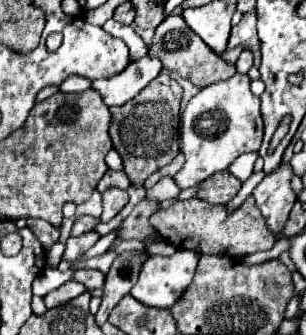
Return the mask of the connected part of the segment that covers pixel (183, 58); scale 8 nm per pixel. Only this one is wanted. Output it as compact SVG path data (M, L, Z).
M169 16L163 22L163 26L157 28L149 54L155 54L157 58L161 58L163 70L169 70L169 72L177 70L183 78L187 78L189 82L193 82L199 88L205 88L213 82L227 80L237 72L233 64L227 64L219 54L215 54L209 46L205 46L205 42L185 24L185 20L181 16Z

